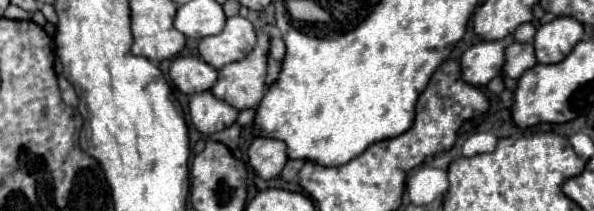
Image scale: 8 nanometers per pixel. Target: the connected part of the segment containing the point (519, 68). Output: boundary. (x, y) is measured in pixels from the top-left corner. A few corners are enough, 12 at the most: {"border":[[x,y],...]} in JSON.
{"border":[[513,43],[505,51],[503,73],[519,79],[537,63],[527,43]]}

